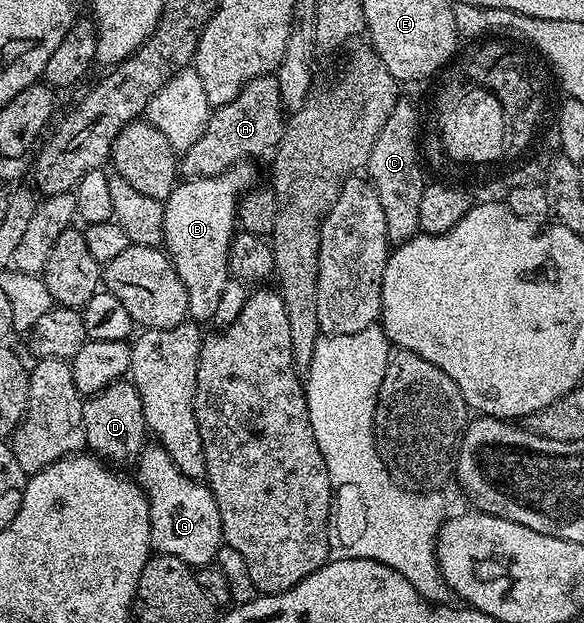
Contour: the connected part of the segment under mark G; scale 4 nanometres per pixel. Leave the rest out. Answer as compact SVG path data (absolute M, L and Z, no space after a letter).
M145 446L138 456L139 463L138 482L148 498L150 509L151 550L178 557L178 561L193 569L209 566L224 543L222 521L211 488L201 480L191 479L182 473L162 446Z

